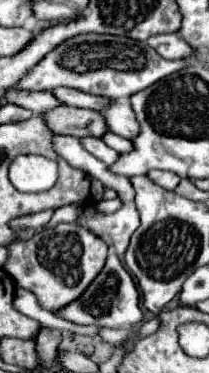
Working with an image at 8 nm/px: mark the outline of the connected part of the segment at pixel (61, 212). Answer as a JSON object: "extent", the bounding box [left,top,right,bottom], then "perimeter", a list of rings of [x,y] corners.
{"extent":[45,206,77,228],"perimeter":[[[65,206],[65,208],[59,208],[53,212],[51,220],[45,224],[45,228],[53,228],[61,222],[75,222],[77,220],[77,208],[75,206]]]}

